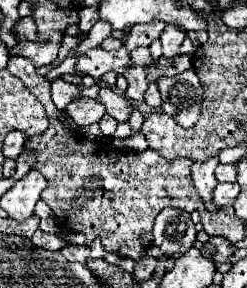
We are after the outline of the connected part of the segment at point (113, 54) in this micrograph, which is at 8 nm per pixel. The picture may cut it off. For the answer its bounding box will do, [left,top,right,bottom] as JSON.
[76,47,132,81]

